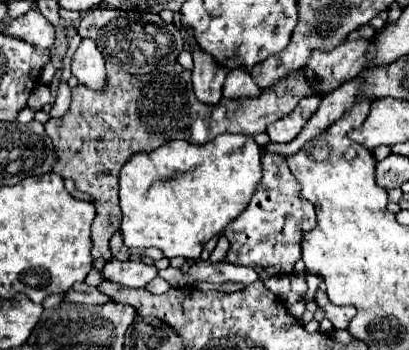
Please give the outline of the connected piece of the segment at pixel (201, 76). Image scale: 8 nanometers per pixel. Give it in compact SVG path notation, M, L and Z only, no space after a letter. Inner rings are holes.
M189 33L191 49L193 49L193 91L197 99L205 105L217 105L221 101L221 89L225 83L225 69L215 63L213 57L199 51L197 43L193 41L193 35Z

